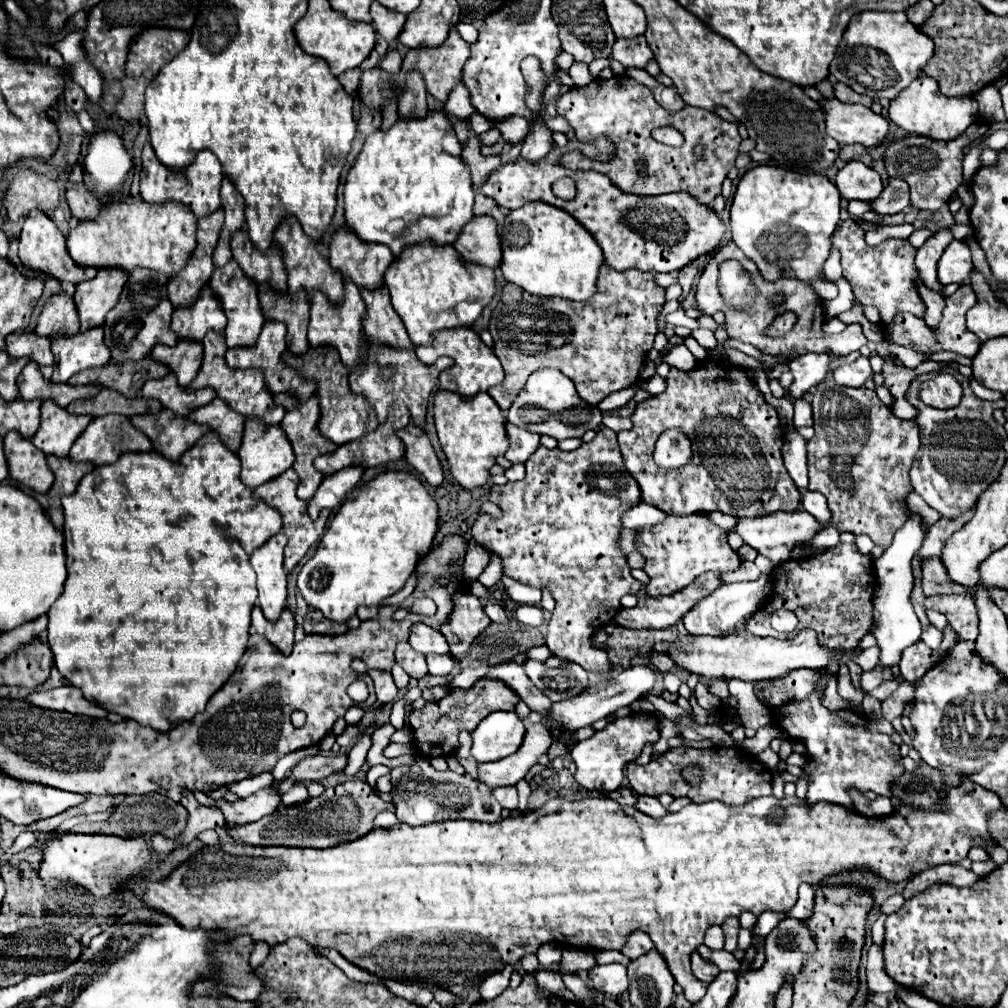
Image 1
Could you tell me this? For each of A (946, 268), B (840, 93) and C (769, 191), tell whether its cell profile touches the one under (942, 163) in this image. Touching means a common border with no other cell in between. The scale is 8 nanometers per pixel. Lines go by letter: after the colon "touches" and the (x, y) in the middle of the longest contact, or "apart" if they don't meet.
A: apart
B: apart
C: apart

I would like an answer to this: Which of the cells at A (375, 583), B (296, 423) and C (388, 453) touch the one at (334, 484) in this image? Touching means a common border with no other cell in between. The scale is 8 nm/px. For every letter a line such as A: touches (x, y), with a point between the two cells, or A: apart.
A: touches (347, 494)
B: touches (316, 489)
C: touches (345, 467)

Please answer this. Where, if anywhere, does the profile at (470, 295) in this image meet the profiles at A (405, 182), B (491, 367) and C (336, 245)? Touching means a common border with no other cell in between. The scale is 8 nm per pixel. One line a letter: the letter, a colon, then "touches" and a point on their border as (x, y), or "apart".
A: touches (422, 240)
B: touches (441, 329)
C: touches (386, 269)

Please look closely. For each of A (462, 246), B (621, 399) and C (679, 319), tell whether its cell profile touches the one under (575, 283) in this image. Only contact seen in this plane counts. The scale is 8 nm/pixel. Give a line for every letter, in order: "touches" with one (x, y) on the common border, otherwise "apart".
A: touches (499, 247)
B: apart
C: apart

